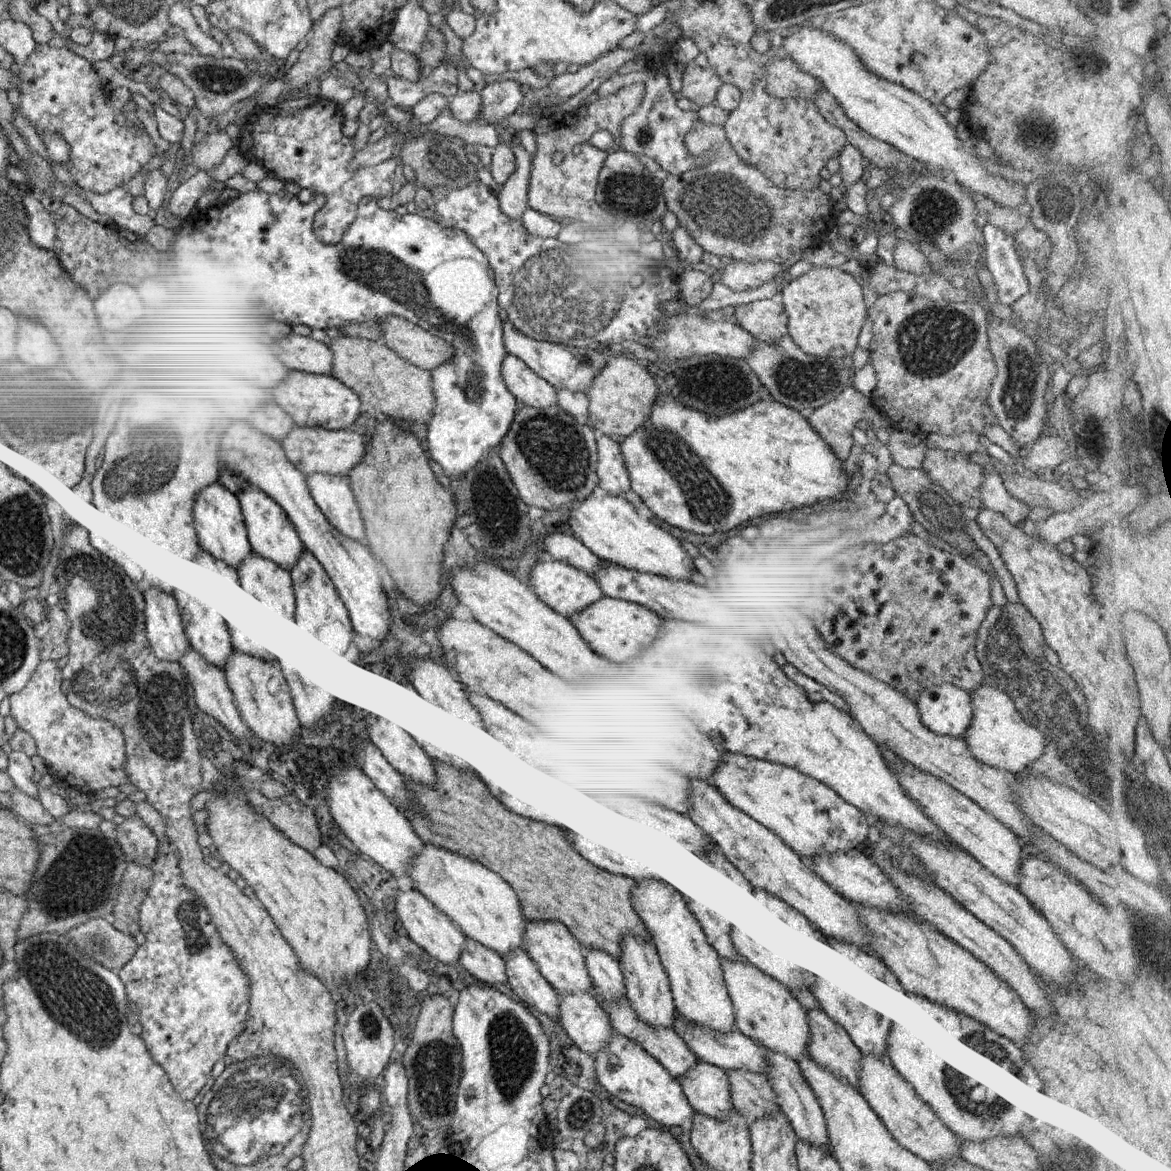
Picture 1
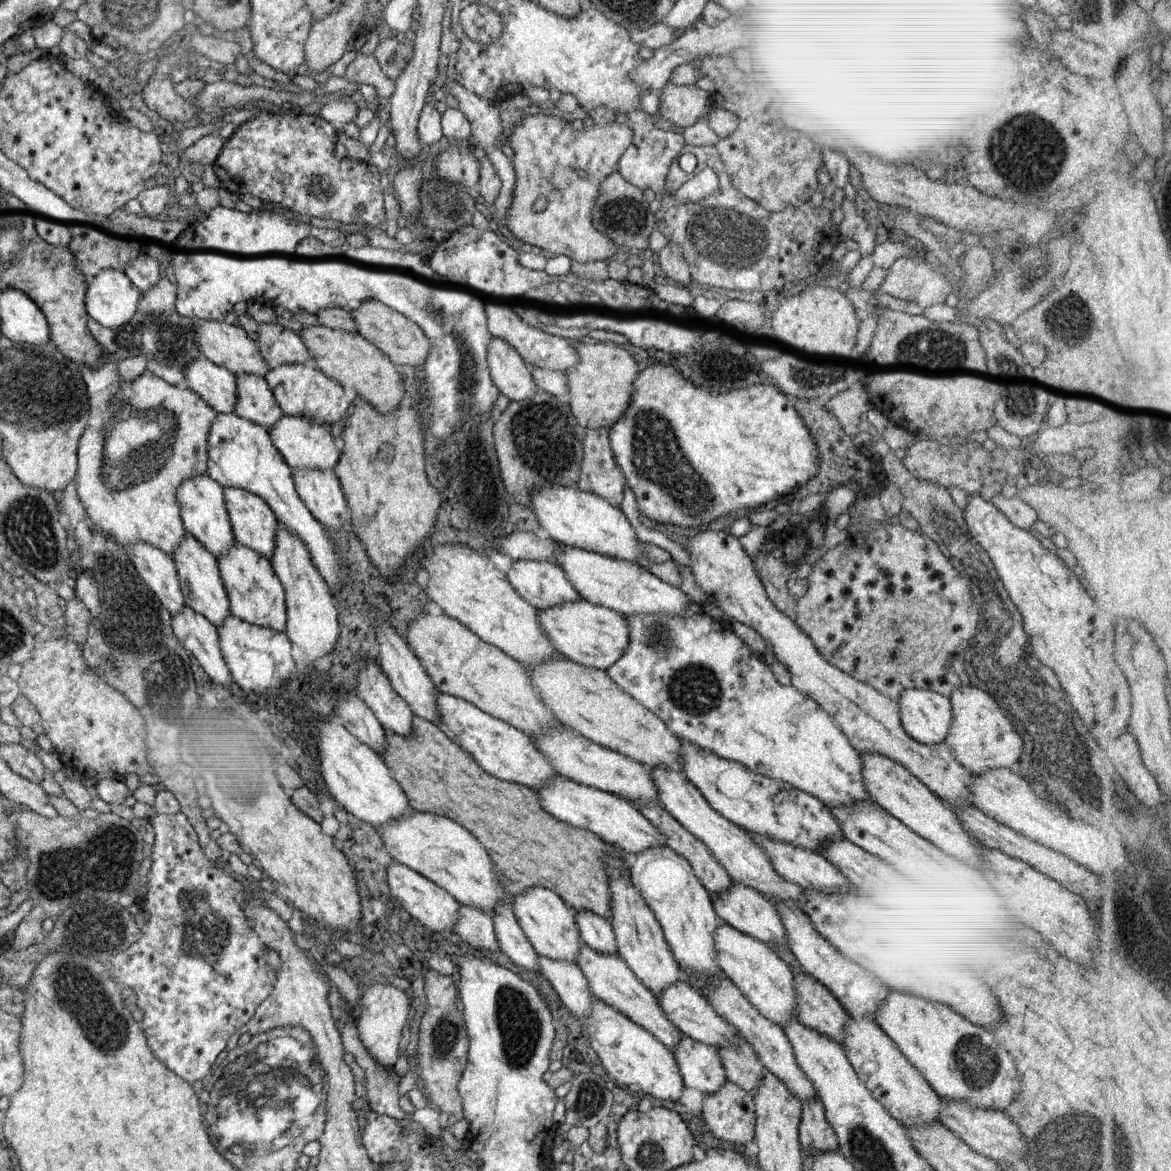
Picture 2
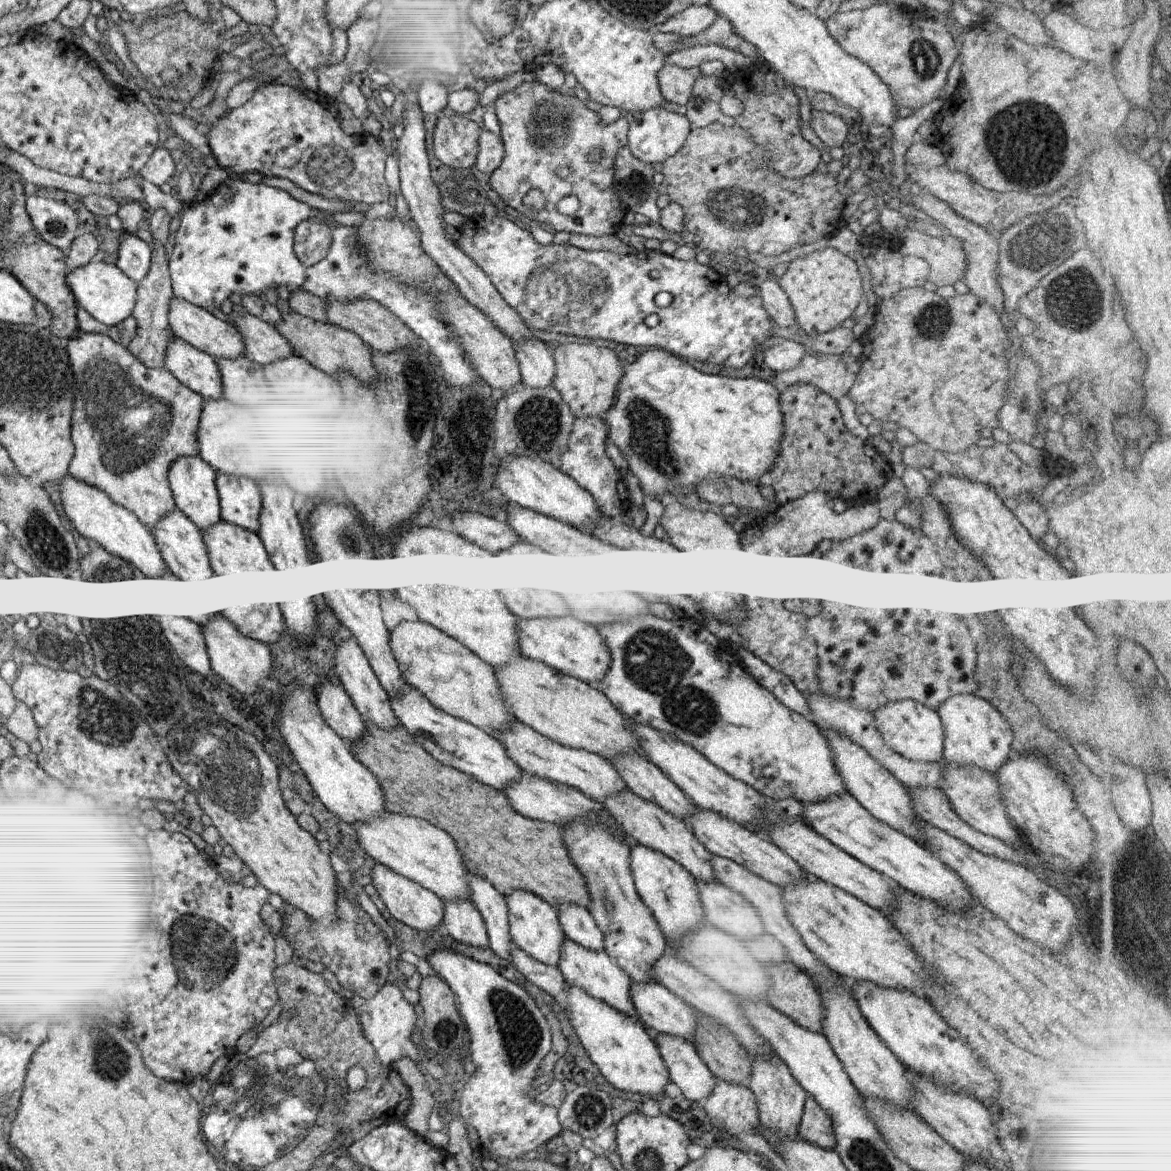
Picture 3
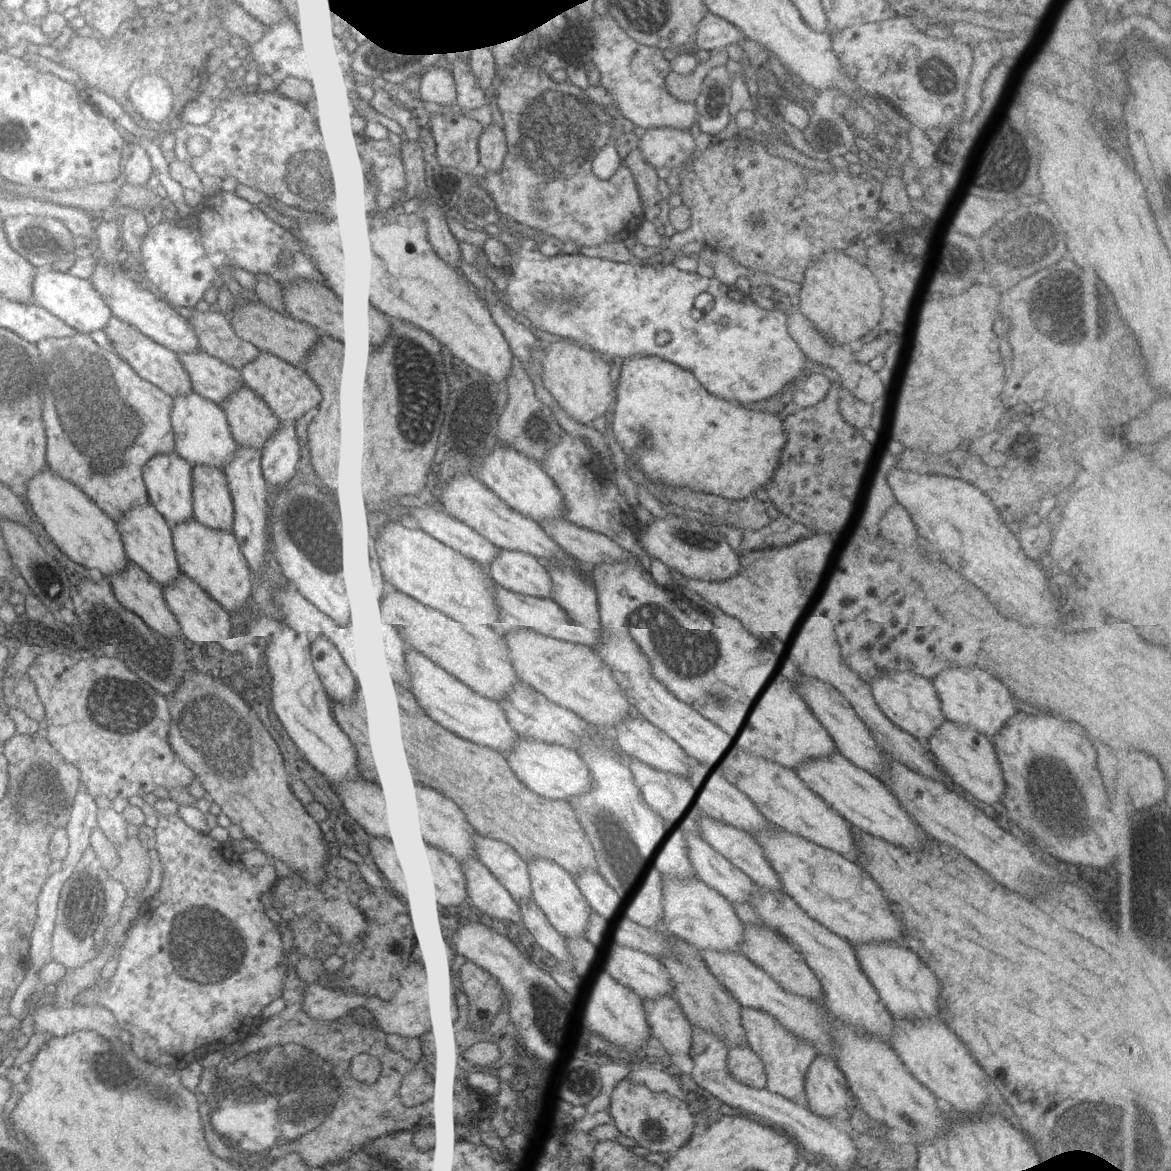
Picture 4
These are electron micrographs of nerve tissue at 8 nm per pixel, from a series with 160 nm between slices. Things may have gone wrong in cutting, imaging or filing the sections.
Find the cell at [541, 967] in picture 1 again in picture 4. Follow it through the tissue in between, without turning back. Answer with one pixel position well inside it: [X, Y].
[557, 893]

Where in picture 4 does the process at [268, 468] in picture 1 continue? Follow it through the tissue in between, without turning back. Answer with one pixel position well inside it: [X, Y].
[202, 435]

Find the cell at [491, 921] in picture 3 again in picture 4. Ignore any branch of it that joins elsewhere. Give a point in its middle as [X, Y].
[502, 860]

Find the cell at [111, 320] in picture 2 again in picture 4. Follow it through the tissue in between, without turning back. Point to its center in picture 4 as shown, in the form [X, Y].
[72, 300]

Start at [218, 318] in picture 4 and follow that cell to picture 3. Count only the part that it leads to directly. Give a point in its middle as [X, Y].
[265, 344]

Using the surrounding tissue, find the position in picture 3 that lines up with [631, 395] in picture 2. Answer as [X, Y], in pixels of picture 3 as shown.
[628, 394]

